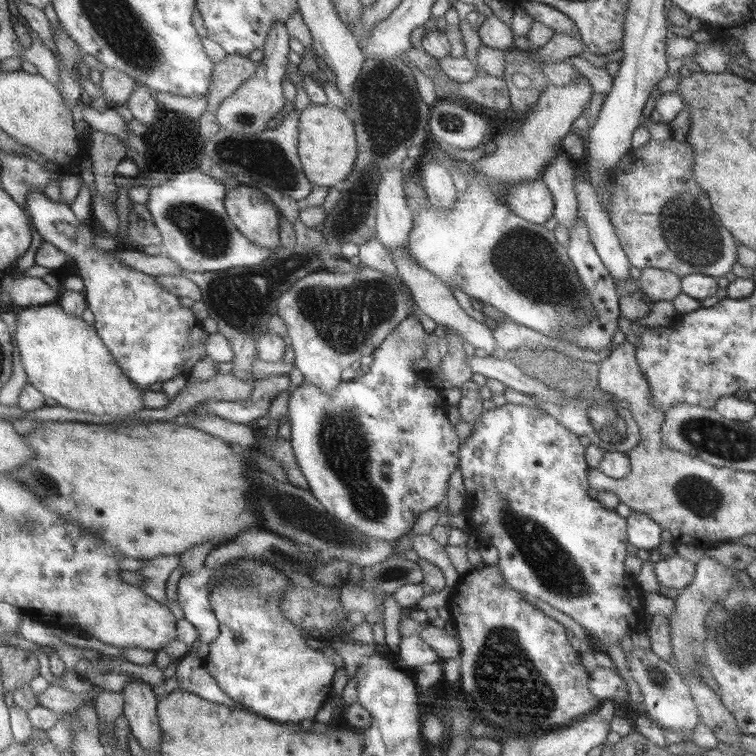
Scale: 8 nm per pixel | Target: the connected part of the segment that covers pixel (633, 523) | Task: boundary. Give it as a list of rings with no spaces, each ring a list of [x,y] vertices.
[[[630,512],[626,518],[627,543],[638,549],[657,549],[661,543],[662,529],[646,514]]]

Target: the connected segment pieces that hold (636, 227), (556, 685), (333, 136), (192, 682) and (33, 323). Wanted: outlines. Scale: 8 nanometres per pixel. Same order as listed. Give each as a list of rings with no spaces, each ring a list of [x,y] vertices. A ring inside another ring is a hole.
[[[671,135],[664,141],[649,138],[641,148],[630,148],[613,168],[615,189],[609,195],[609,218],[628,262],[635,268],[653,267],[680,277],[701,273],[724,278],[736,262],[736,241],[713,214],[707,194],[693,178],[693,148],[687,140],[677,141]]]
[[[485,564],[480,569],[470,570],[461,575],[458,582],[453,586],[446,606],[449,612],[449,621],[459,638],[459,656],[457,656],[457,660],[460,662],[459,688],[461,691],[463,690],[463,694],[467,694],[465,700],[469,702],[469,707],[477,713],[478,720],[483,720],[483,718],[491,720],[491,722],[485,722],[485,724],[491,724],[493,728],[501,732],[503,737],[534,737],[549,730],[567,726],[569,723],[579,720],[587,711],[600,706],[602,701],[599,698],[595,698],[587,690],[587,677],[589,677],[589,673],[579,664],[577,652],[571,647],[565,635],[566,629],[559,622],[546,616],[541,610],[532,605],[531,602],[522,599],[519,592],[509,588],[497,566]]]
[[[307,105],[298,115],[298,142],[297,156],[301,163],[301,168],[305,177],[312,185],[337,187],[343,182],[343,179],[354,168],[355,158],[357,156],[357,143],[354,135],[354,123],[344,114],[344,110],[333,105]]]
[[[189,651],[179,659],[173,676],[182,691],[196,694],[199,698],[215,704],[225,704],[229,708],[240,706],[218,687],[213,677],[209,676],[203,659],[196,652]]]
[[[57,302],[49,303],[46,305],[33,305],[28,307],[21,307],[19,312],[15,312],[15,344],[17,344],[17,350],[19,350],[19,359],[24,369],[26,380],[30,385],[33,385],[44,397],[51,398],[54,404],[64,406],[65,408],[76,410],[79,412],[89,412],[89,414],[96,414],[102,416],[108,414],[113,419],[125,416],[125,418],[131,418],[135,415],[135,412],[145,408],[143,404],[143,390],[137,388],[134,384],[123,374],[123,370],[117,366],[113,356],[107,350],[107,347],[102,343],[102,340],[97,336],[94,326],[85,323],[81,317],[71,316],[58,305]]]

